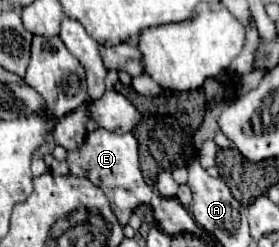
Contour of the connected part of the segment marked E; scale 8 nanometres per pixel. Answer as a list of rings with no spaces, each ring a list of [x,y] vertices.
[[[98,128],[88,133],[88,140],[86,142],[82,142],[74,150],[68,150],[66,168],[68,168],[70,174],[86,174],[86,178],[90,178],[96,186],[102,186],[104,194],[112,202],[112,210],[118,216],[120,224],[128,222],[128,212],[122,212],[116,206],[114,196],[116,196],[116,190],[120,186],[140,186],[140,184],[144,184],[144,180],[140,178],[142,172],[140,172],[140,164],[138,164],[138,142],[136,142],[132,132],[116,134],[104,130],[104,128]]]

